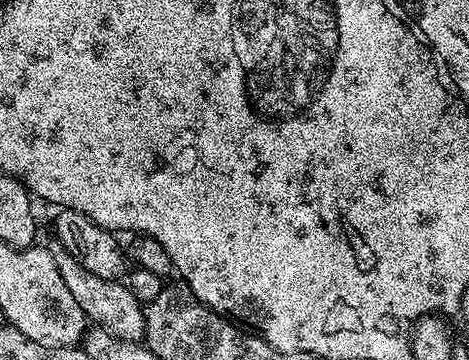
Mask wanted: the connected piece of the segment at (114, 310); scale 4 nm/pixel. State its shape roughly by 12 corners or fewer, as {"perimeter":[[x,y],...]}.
{"perimeter":[[62,244],[49,250],[91,325],[145,337],[144,305],[121,279],[99,278]]}

